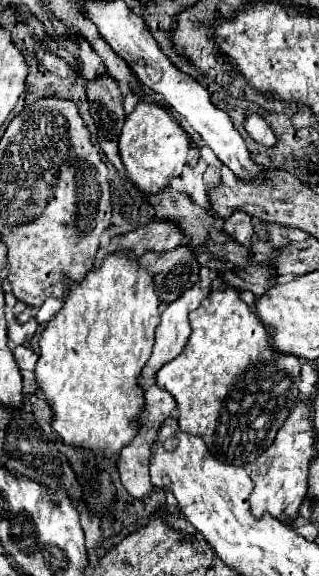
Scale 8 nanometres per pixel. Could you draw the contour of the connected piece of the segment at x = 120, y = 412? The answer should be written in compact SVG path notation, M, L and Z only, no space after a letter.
M110 254L100 270L88 272L82 282L70 286L64 308L40 332L40 360L36 364L38 388L52 410L50 426L66 444L118 462L120 450L136 436L146 404L138 376L152 356L154 332L160 322L158 306L152 274L144 270L134 256Z

